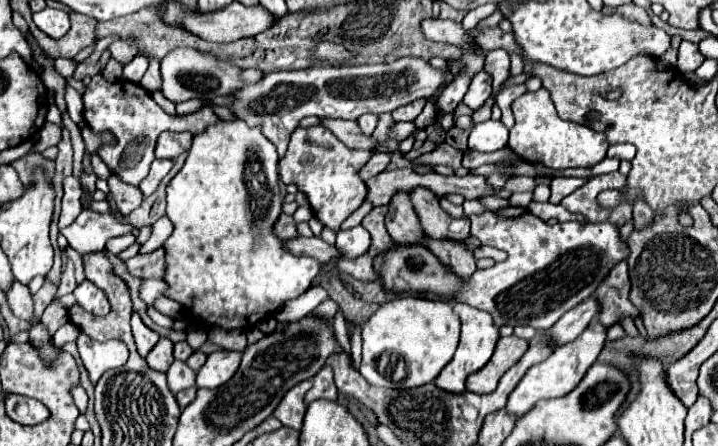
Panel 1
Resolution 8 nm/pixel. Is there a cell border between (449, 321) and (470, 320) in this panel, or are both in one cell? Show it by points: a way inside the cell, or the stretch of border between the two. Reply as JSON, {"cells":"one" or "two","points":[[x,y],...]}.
{"cells":"two","points":[[434,383],[437,376],[440,376],[440,373],[444,371],[444,367],[453,359],[459,345],[461,321],[459,315],[455,312]]}

